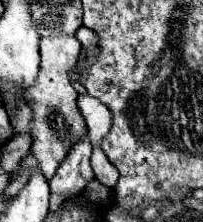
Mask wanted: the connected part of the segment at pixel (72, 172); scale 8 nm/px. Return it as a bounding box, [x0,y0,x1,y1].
[50,138,94,200]

